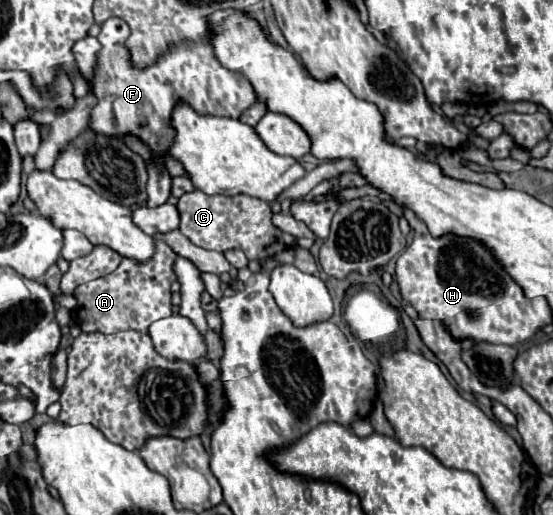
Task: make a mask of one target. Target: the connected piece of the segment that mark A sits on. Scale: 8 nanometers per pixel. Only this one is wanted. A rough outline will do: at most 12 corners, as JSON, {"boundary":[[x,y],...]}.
{"boundary":[[176,253],[122,259],[74,289],[84,333],[148,327],[172,315]]}

